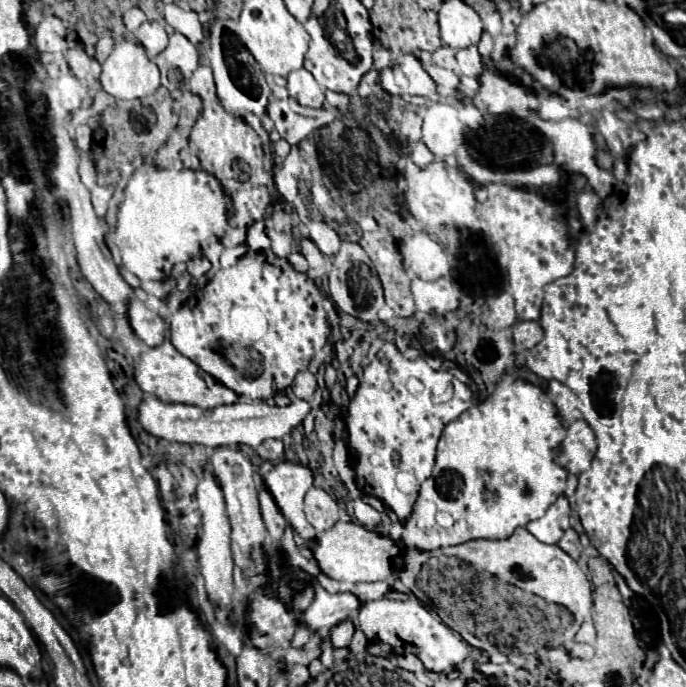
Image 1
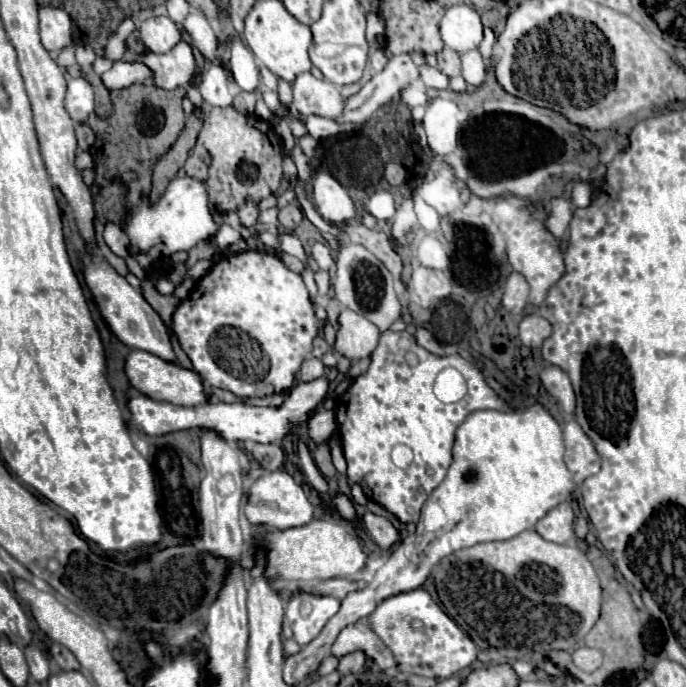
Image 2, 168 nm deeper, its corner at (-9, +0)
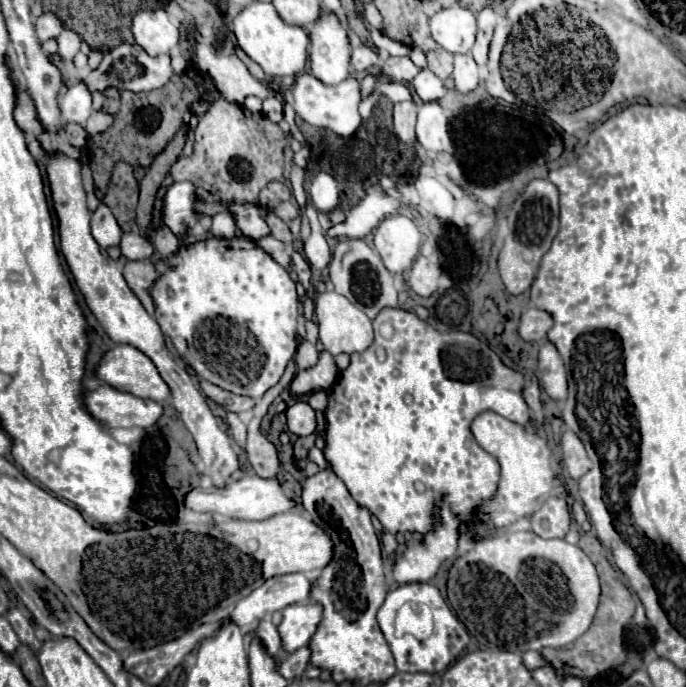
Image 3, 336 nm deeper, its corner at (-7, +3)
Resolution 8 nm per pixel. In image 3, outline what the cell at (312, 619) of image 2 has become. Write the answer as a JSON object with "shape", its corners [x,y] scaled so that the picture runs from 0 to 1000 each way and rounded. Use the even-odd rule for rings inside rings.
{"shape":[[[446,876],[446,879],[423,879],[411,891],[414,902],[405,911],[408,926],[414,932],[414,943],[420,949],[434,946],[437,940],[449,937],[469,902],[469,879]]]}

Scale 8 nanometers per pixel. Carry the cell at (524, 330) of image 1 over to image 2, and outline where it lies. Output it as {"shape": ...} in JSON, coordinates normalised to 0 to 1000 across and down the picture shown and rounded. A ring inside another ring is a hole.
{"shape":[[[773,456],[758,467],[758,496],[767,505],[787,505],[805,485],[805,473],[784,456]]]}

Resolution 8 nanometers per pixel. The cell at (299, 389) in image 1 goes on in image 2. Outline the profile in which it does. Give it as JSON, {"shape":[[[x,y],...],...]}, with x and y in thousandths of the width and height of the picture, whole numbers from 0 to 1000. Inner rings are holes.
{"shape":[[[452,520],[452,523],[446,523],[446,525],[440,528],[440,534],[437,534],[437,552],[440,552],[440,555],[455,555],[455,552],[469,549],[472,540],[475,540],[475,534],[469,531],[469,525],[461,523],[461,520]]]}

